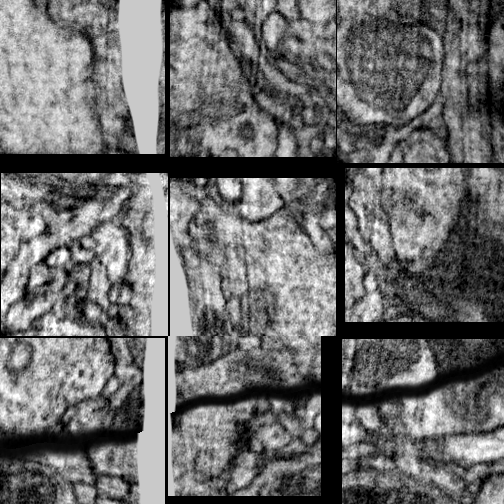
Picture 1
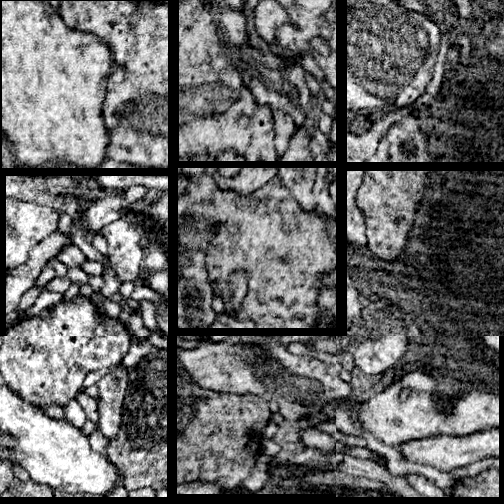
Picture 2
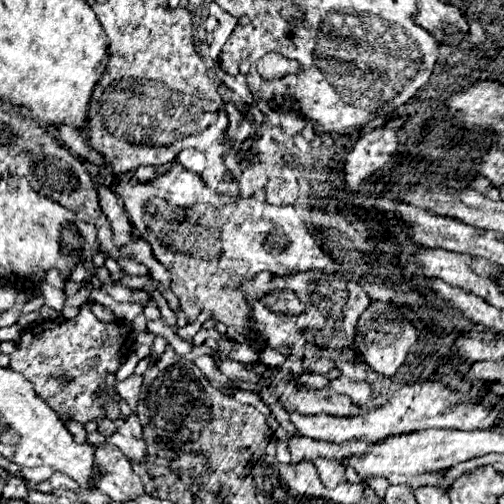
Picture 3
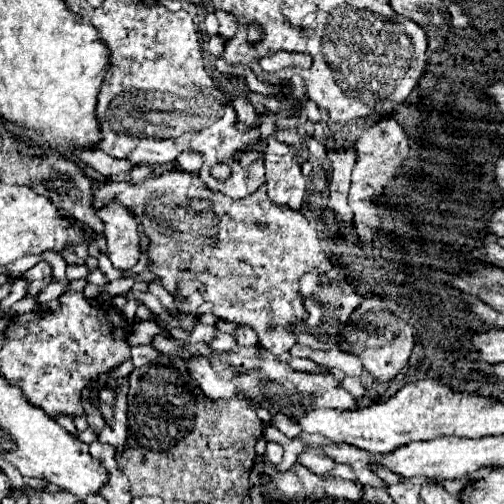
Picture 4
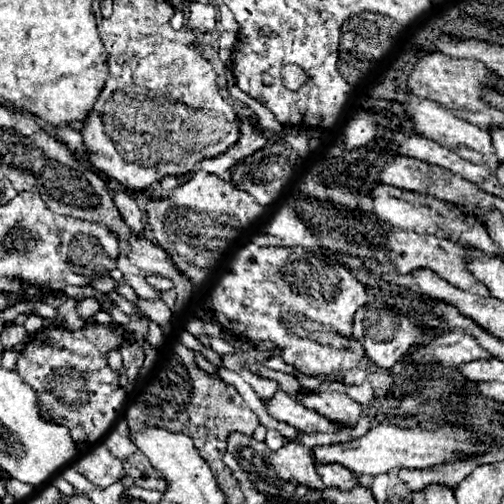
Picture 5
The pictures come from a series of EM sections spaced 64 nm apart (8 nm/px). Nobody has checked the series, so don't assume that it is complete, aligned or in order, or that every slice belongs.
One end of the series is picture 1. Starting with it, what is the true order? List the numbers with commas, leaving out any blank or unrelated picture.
1, 2, 4, 3, 5

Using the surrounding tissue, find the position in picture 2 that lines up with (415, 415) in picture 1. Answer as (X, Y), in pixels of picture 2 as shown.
(393, 421)

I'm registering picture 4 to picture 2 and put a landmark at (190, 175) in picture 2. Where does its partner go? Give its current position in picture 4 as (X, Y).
(182, 179)

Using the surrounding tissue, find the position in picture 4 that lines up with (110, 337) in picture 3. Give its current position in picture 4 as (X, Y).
(101, 329)

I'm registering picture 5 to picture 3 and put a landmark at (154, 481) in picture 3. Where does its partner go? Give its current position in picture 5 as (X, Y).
(137, 471)

